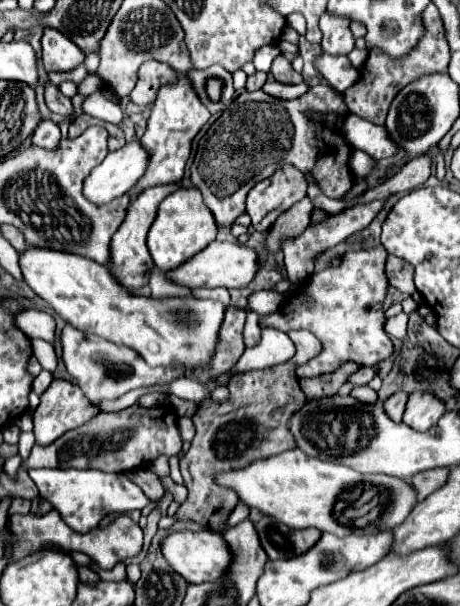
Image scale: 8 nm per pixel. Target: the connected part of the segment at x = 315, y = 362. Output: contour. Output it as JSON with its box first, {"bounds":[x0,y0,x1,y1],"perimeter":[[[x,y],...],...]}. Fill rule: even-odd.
{"bounds":[261,245,393,377],"perimeter":[[[381,245],[373,249],[351,251],[343,255],[337,267],[313,273],[301,285],[303,293],[309,297],[309,305],[297,301],[295,297],[289,297],[287,305],[281,311],[269,317],[261,317],[261,327],[273,325],[281,331],[307,329],[321,341],[321,353],[304,365],[297,366],[297,377],[317,377],[321,373],[333,371],[345,361],[355,361],[359,365],[375,365],[377,361],[393,353],[393,345],[383,331],[385,315],[381,311],[387,291],[385,259],[387,253]]]}

